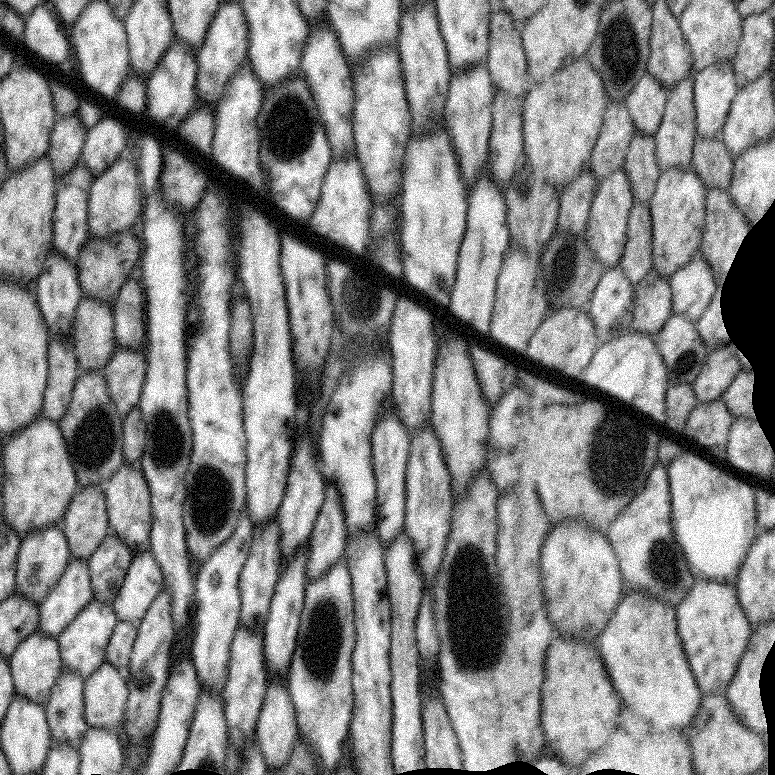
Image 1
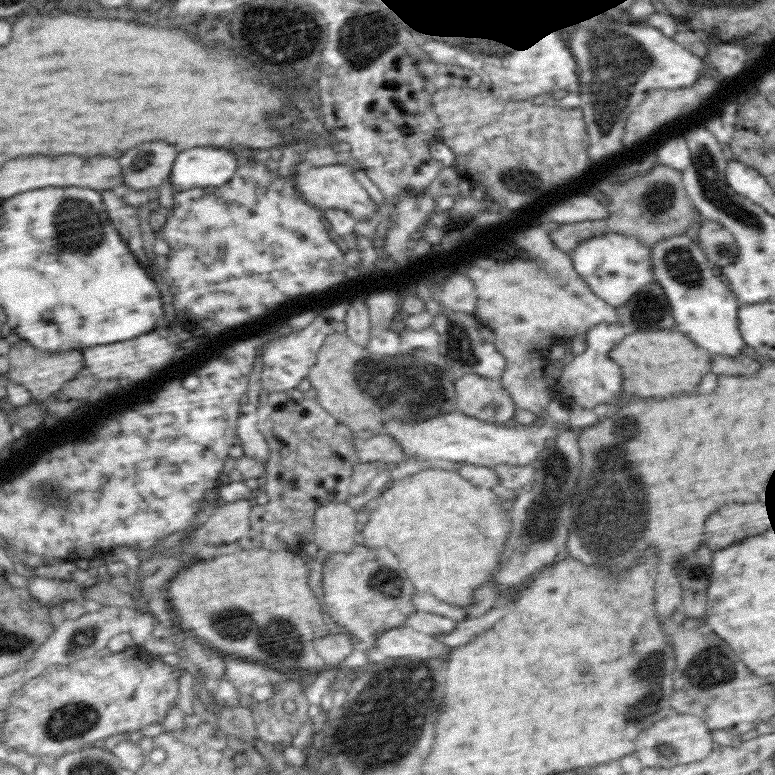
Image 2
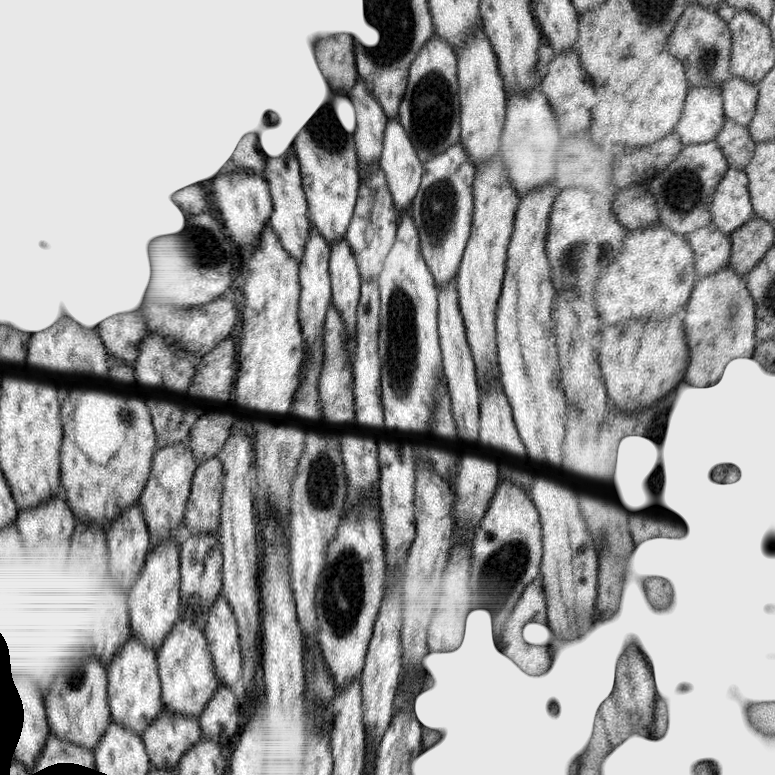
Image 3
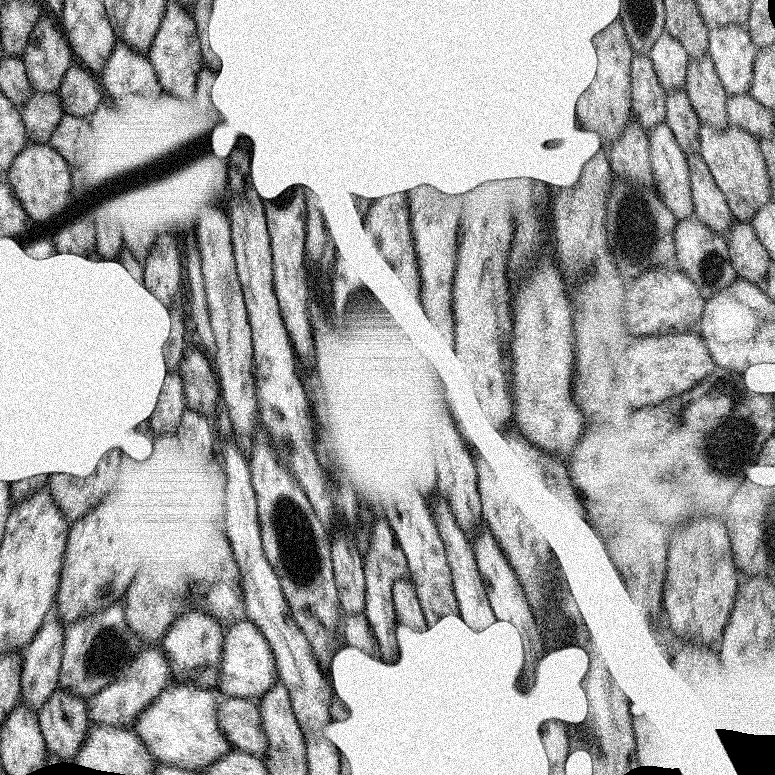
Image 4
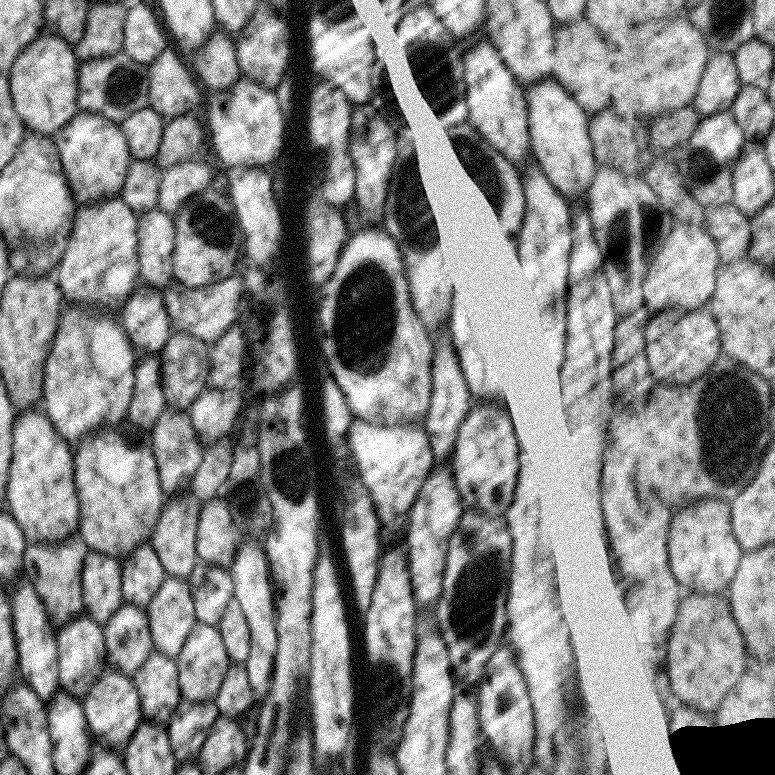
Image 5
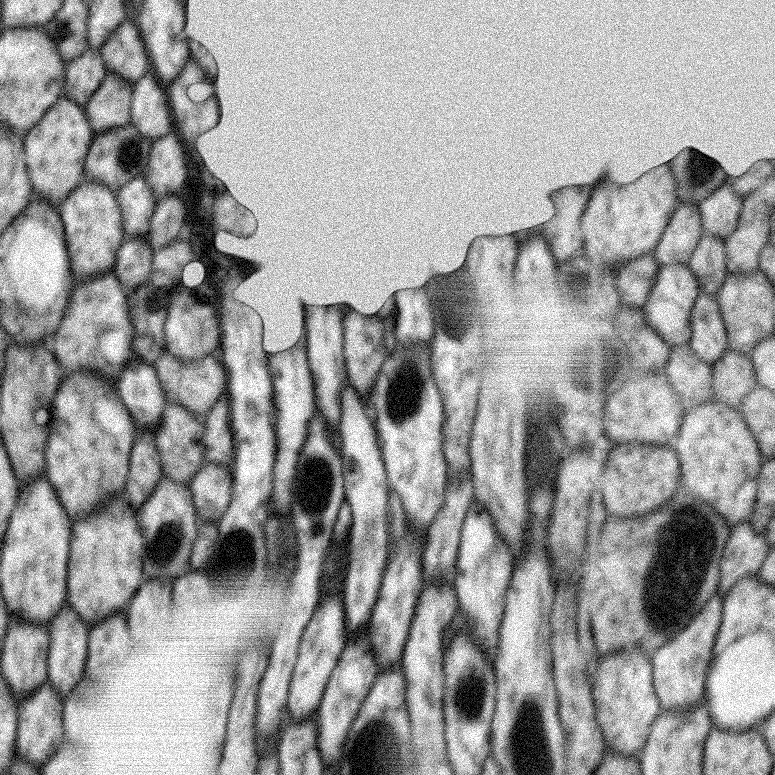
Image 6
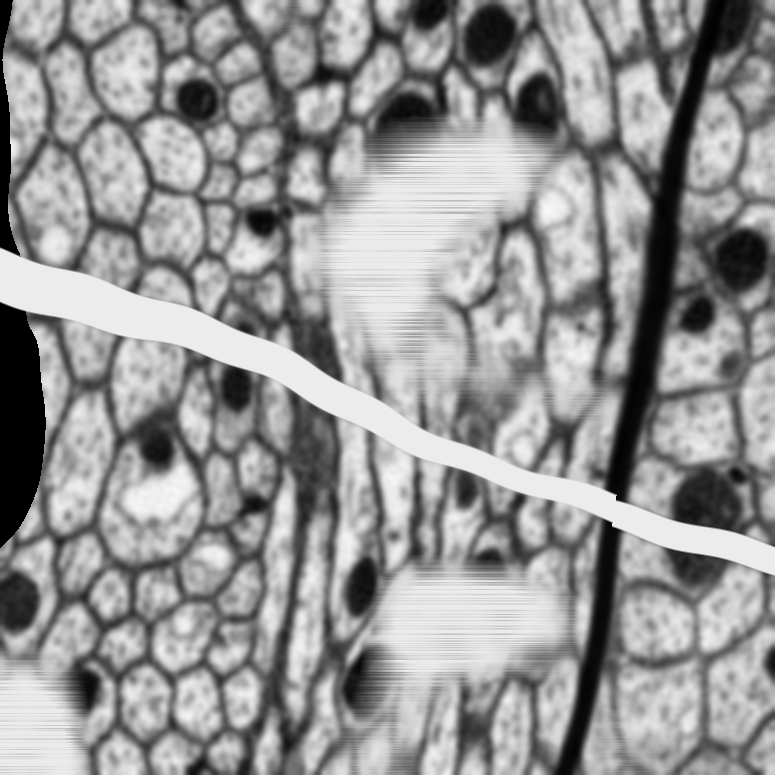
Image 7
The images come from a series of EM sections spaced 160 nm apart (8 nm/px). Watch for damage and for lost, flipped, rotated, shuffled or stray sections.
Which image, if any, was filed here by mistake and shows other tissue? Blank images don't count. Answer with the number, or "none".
2

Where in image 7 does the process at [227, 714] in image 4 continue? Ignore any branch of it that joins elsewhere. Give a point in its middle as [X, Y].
[224, 758]

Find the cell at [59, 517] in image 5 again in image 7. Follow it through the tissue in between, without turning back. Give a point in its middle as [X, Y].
[81, 450]

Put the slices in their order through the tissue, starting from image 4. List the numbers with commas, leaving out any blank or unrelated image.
4, 1, 6, 5, 3, 7

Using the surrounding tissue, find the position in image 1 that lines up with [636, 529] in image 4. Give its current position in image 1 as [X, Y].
[524, 550]

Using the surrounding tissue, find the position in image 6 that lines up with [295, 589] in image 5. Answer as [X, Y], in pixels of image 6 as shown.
[255, 650]

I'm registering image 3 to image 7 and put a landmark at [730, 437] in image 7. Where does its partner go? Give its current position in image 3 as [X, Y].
[687, 346]

